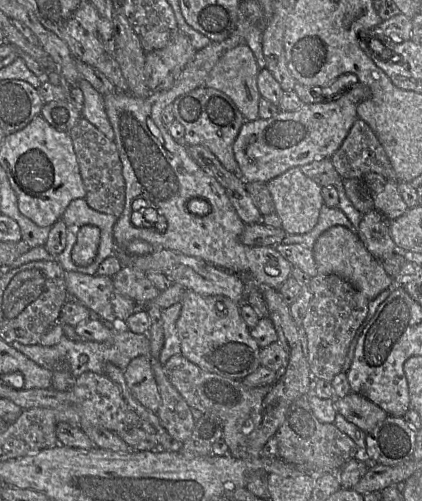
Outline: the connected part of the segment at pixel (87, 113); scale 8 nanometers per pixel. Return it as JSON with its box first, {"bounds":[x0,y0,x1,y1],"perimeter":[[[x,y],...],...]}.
{"bounds":[79,78,115,143],"perimeter":[[[83,78],[79,81],[79,87],[84,97],[81,116],[86,118],[109,140],[115,143],[115,134],[106,113],[104,96],[97,92],[95,88]]]}

